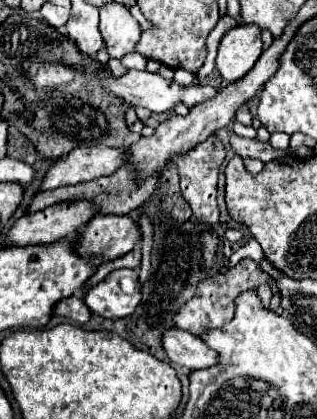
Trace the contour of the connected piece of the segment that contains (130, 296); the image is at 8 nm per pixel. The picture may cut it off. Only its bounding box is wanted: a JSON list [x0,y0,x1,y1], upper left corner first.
[85,270,141,318]

